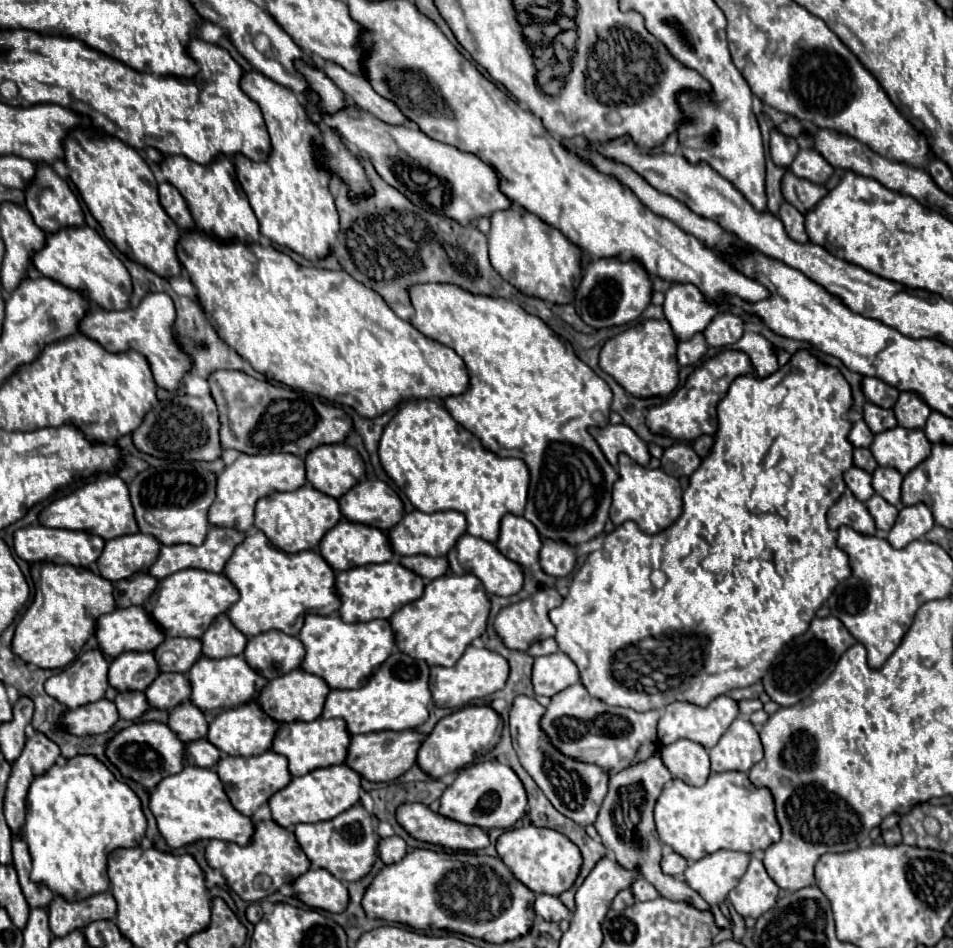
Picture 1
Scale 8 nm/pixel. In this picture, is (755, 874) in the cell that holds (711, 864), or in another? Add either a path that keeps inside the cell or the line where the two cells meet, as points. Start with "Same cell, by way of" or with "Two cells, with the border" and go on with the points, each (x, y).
Two cells, with the border (727, 902), (730, 891), (738, 885), (742, 875), (746, 872), (751, 854)

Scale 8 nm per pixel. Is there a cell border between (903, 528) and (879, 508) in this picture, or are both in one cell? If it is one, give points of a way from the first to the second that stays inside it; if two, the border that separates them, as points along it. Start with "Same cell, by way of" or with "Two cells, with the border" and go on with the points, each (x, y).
Two cells, with the border (886, 537), (886, 535), (890, 532), (890, 529), (892, 529), (892, 527), (894, 526), (894, 523), (896, 523), (896, 519), (899, 515), (899, 508)

